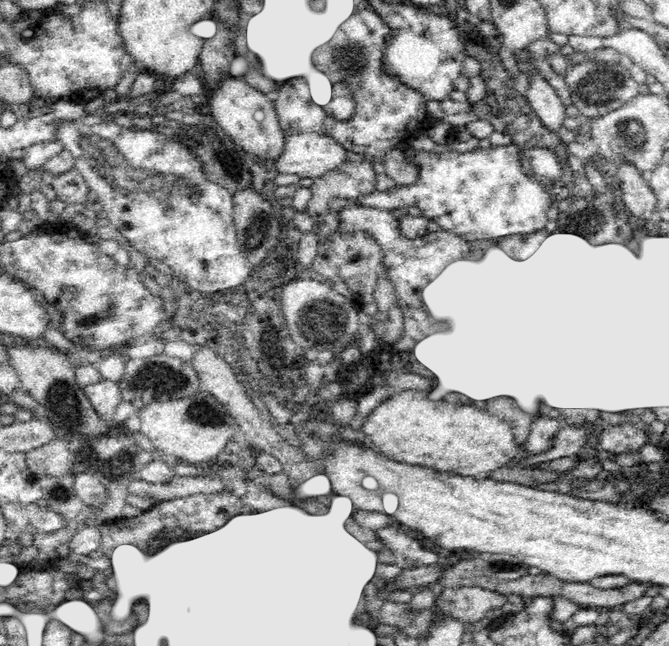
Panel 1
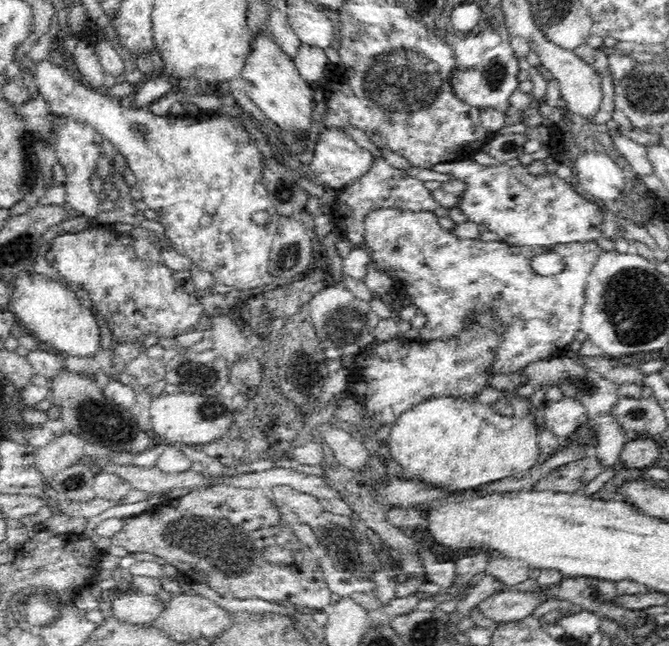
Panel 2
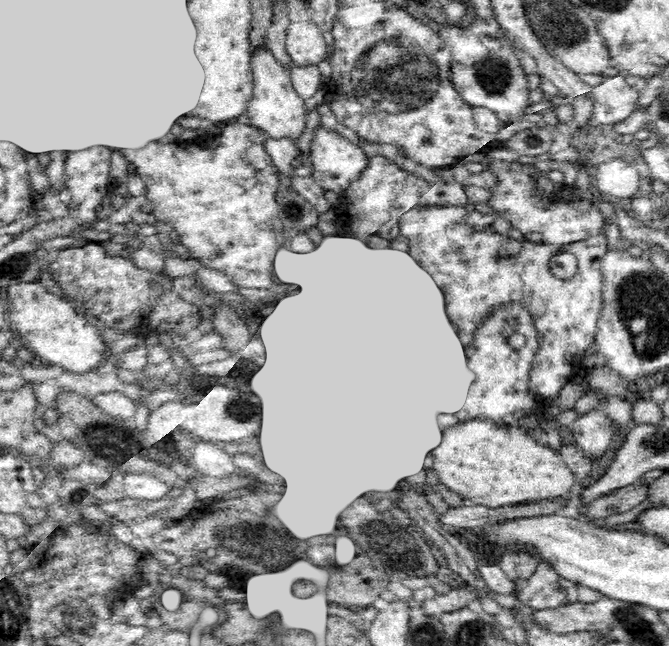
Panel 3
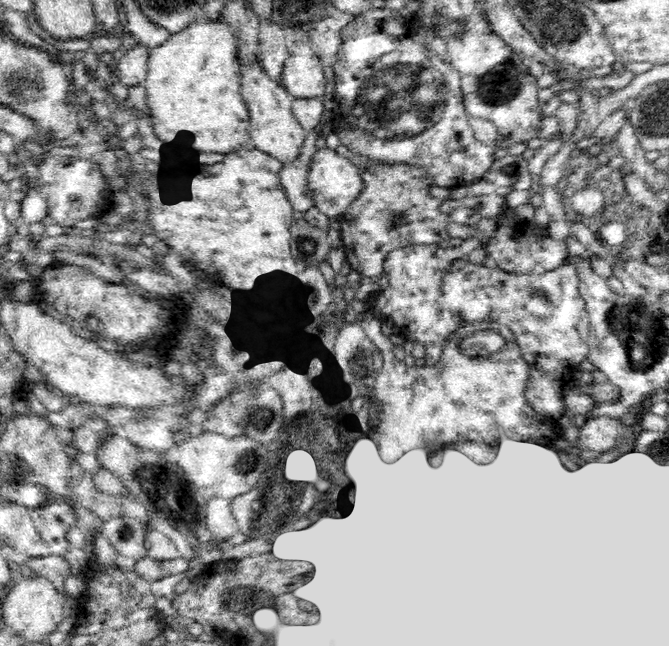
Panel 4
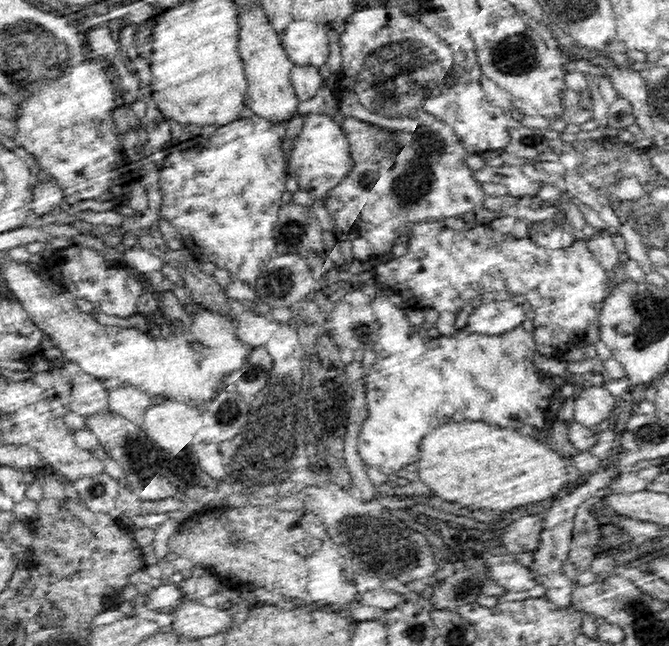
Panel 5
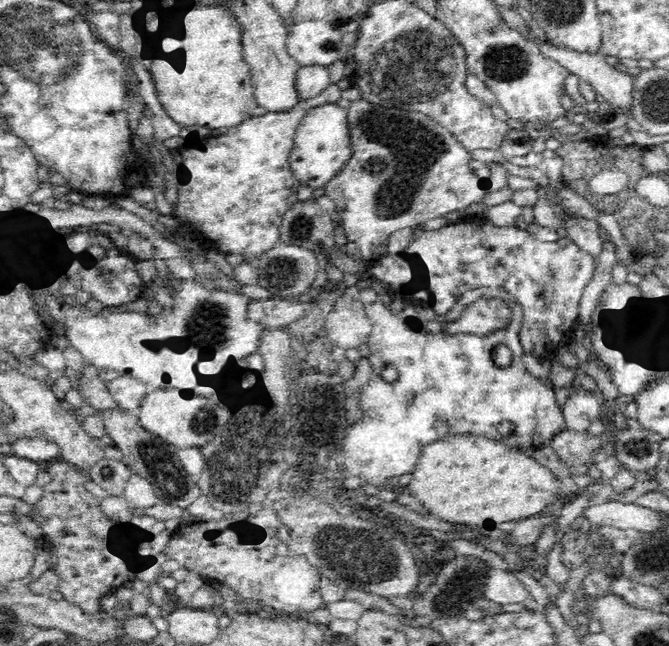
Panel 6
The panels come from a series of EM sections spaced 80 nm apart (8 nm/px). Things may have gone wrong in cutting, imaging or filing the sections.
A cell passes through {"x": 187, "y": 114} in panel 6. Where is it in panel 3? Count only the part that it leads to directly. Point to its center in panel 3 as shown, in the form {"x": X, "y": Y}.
{"x": 206, "y": 51}

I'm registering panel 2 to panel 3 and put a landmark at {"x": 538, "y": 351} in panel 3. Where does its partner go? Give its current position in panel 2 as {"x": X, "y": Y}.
{"x": 513, "y": 337}

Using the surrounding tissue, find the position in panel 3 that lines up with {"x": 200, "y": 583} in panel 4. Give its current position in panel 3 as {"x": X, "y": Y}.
{"x": 198, "y": 523}

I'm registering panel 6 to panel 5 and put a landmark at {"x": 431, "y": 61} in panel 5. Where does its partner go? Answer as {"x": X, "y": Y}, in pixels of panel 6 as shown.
{"x": 442, "y": 48}

